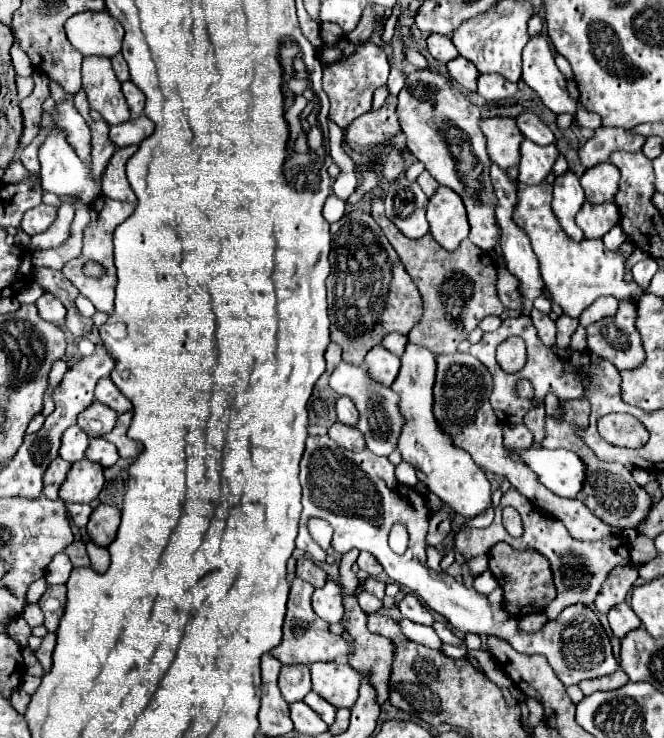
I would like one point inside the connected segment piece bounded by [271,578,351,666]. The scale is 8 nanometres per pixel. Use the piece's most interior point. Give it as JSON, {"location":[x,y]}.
{"location":[306,639]}

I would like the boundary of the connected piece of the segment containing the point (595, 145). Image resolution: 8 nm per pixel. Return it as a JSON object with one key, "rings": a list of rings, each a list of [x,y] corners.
{"rings":[[[599,128],[595,138],[587,140],[579,148],[579,162],[583,168],[597,166],[609,160],[609,154],[615,150],[629,150],[631,152],[631,130],[625,128]]]}

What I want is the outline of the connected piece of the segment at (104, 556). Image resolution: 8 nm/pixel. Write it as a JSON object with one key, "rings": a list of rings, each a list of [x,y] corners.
{"rings":[[[87,542],[87,554],[89,554],[89,560],[91,560],[91,568],[99,574],[103,574],[109,566],[109,552],[107,548],[101,548],[93,542]]]}

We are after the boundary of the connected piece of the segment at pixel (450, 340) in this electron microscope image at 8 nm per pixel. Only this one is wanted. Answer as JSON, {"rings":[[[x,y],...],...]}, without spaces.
{"rings":[[[373,198],[371,200],[371,216],[385,232],[389,244],[399,254],[405,270],[413,278],[415,286],[421,292],[423,298],[423,316],[419,324],[407,334],[407,338],[413,344],[421,344],[429,348],[433,354],[453,354],[457,352],[457,346],[461,340],[467,338],[471,330],[477,328],[477,324],[485,316],[501,316],[503,304],[497,296],[497,266],[489,252],[479,250],[471,240],[463,240],[461,246],[455,252],[447,252],[441,248],[431,234],[427,238],[411,240],[403,236],[393,222],[383,214],[383,200]]]}

